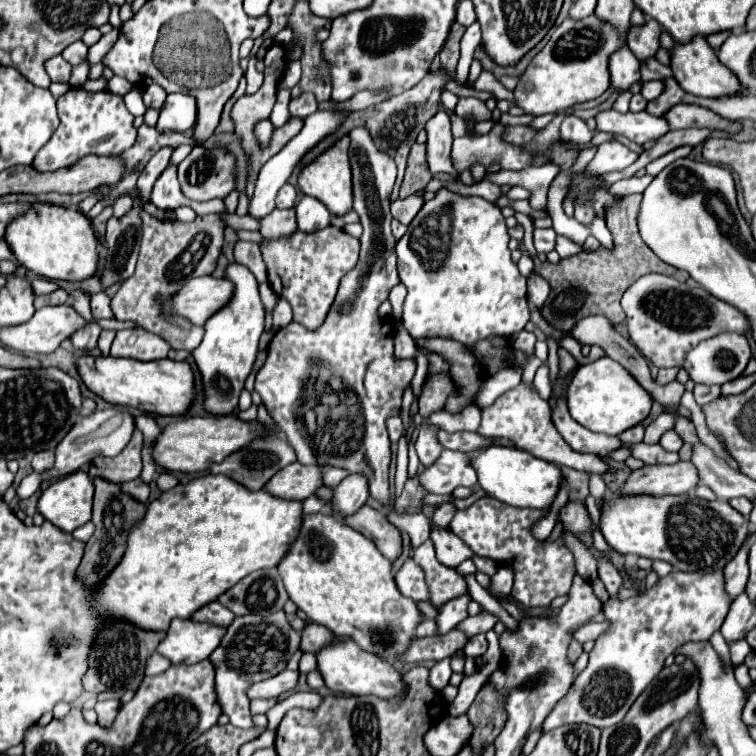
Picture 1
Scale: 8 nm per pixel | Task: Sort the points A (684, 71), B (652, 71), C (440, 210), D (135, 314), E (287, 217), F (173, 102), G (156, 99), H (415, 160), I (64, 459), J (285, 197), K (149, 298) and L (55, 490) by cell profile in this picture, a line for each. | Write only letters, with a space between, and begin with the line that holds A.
A
B
C
D K
E
F
G
H
I
J
L

